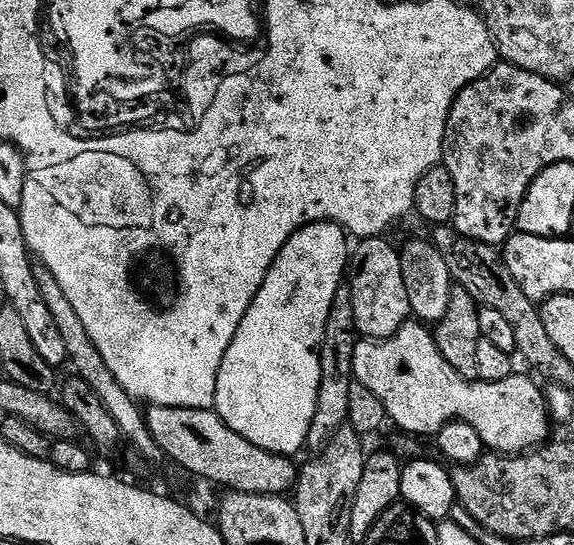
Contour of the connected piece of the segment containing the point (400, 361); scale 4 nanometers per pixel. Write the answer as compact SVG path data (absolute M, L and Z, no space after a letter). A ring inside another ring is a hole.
M408 321L392 337L387 339L362 339L356 345L354 358L354 377L360 384L372 389L376 397L384 404L386 418L391 424L395 423L400 430L406 431L407 436L418 435L437 436L440 429L449 423L467 423L480 433L483 448L499 455L521 455L535 450L551 438L551 420L548 418L548 408L543 388L537 387L526 375L515 373L504 381L483 383L460 377L448 361L440 353L434 340L433 330L418 321Z

